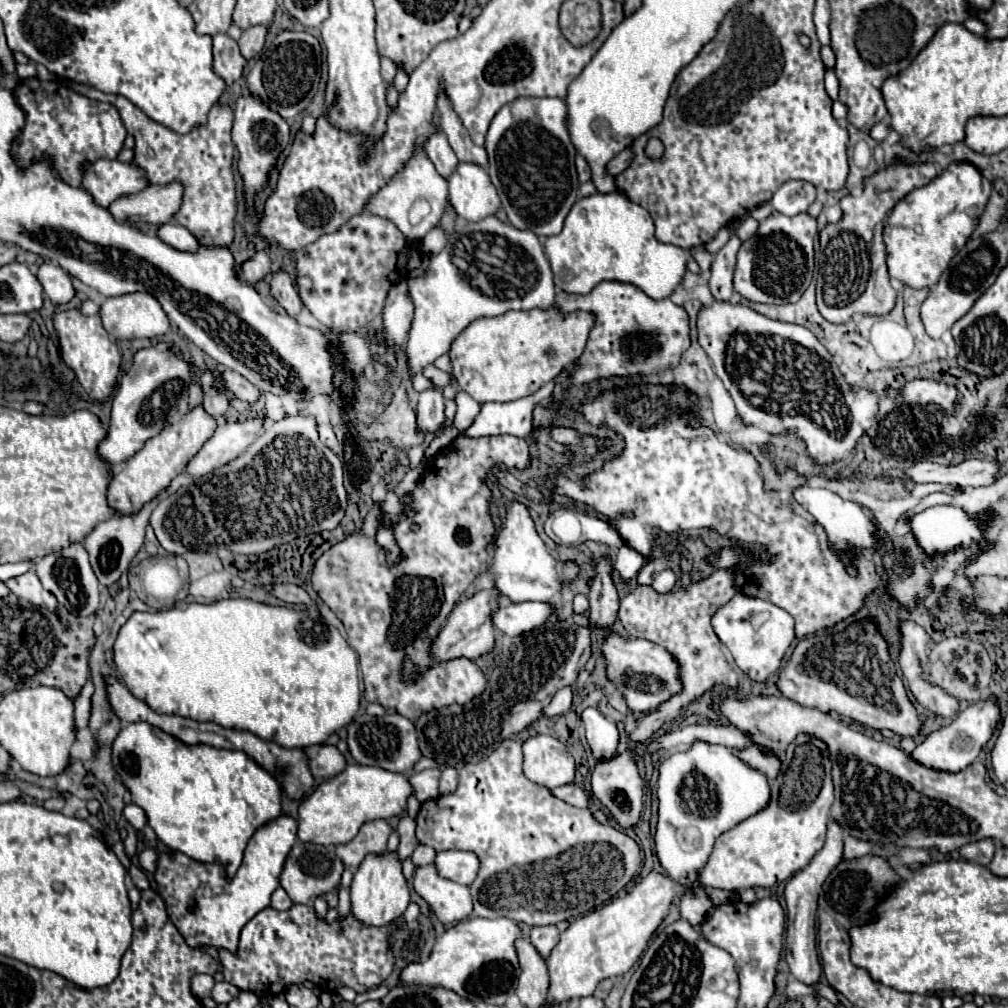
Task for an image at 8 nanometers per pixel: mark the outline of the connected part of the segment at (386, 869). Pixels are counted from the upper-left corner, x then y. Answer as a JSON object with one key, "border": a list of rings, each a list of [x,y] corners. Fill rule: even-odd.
{"border":[[[397,853],[369,855],[353,875],[351,883],[351,913],[367,927],[387,927],[397,921],[409,905],[409,889],[401,873],[401,863]]]}

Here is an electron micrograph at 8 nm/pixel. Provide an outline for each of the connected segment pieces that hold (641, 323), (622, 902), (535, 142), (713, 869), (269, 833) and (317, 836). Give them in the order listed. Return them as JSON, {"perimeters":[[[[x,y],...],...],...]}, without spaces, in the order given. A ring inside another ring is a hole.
{"perimeters":[[[[603,281],[587,295],[559,293],[555,303],[561,311],[583,309],[597,315],[585,353],[575,361],[571,385],[583,385],[613,375],[649,375],[657,369],[675,367],[681,353],[689,347],[689,319],[685,309],[669,299],[649,299],[631,283]]],[[[651,871],[627,895],[573,921],[569,929],[561,933],[561,941],[547,957],[551,977],[549,995],[553,997],[553,1003],[593,995],[599,981],[627,973],[647,949],[657,927],[669,915],[669,907],[681,901],[685,893],[689,893],[687,885]]],[[[519,97],[517,101],[501,107],[489,125],[485,149],[489,153],[489,177],[499,191],[503,209],[509,223],[517,229],[529,229],[535,235],[557,235],[563,229],[563,221],[577,201],[579,179],[575,169],[577,149],[571,143],[567,129],[567,105],[557,97]]],[[[799,735],[789,749],[793,755],[785,759],[783,775],[779,781],[771,781],[771,801],[761,813],[741,821],[737,827],[725,831],[713,847],[713,853],[707,865],[697,873],[701,889],[725,889],[725,891],[743,891],[755,887],[773,887],[781,881],[791,879],[797,871],[805,869],[815,853],[825,845],[825,831],[829,823],[829,809],[833,803],[833,781],[831,781],[831,761],[829,751],[823,741],[817,741],[809,735]]],[[[281,815],[263,825],[251,837],[243,863],[231,881],[225,879],[223,865],[199,863],[177,851],[157,853],[155,883],[157,893],[165,901],[167,915],[191,949],[215,947],[237,953],[241,929],[261,909],[271,905],[271,895],[279,887],[285,861],[295,845],[295,821]]],[[[349,765],[333,779],[323,781],[301,805],[299,805],[299,831],[301,841],[319,845],[349,843],[363,823],[373,819],[399,817],[407,809],[407,799],[413,795],[411,785],[403,773],[393,773],[381,767]]]]}

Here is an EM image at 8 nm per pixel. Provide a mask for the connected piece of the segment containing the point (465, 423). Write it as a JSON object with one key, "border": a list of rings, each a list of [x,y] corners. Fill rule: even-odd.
{"border":[[[461,389],[455,395],[455,403],[457,403],[457,415],[455,415],[453,427],[457,431],[463,431],[473,423],[475,415],[479,413],[479,403],[473,397],[469,397],[469,393],[465,393]]]}

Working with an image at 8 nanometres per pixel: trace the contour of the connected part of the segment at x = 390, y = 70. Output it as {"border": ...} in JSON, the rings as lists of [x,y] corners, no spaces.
{"border":[[[387,57],[381,59],[381,75],[383,75],[383,79],[385,79],[387,85],[391,85],[393,79],[395,79],[395,75],[397,75],[397,67]]]}

